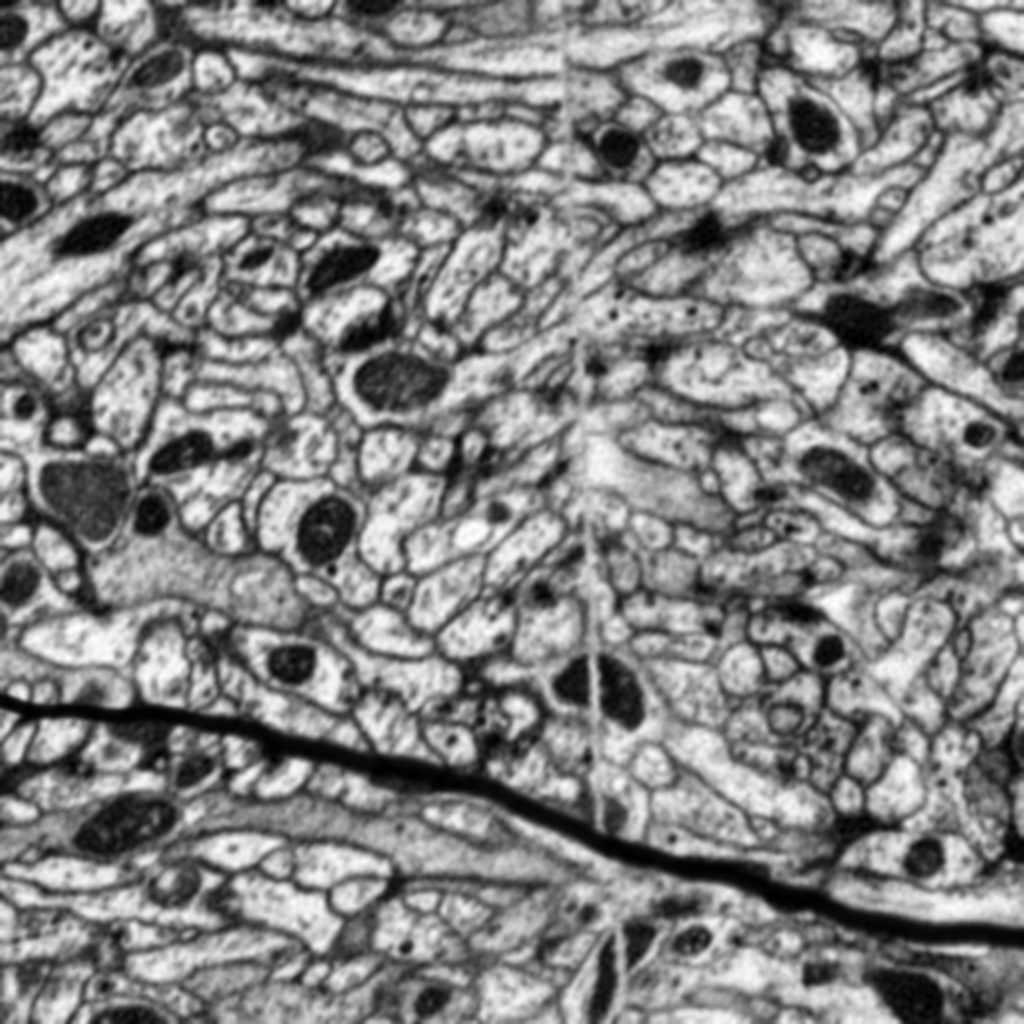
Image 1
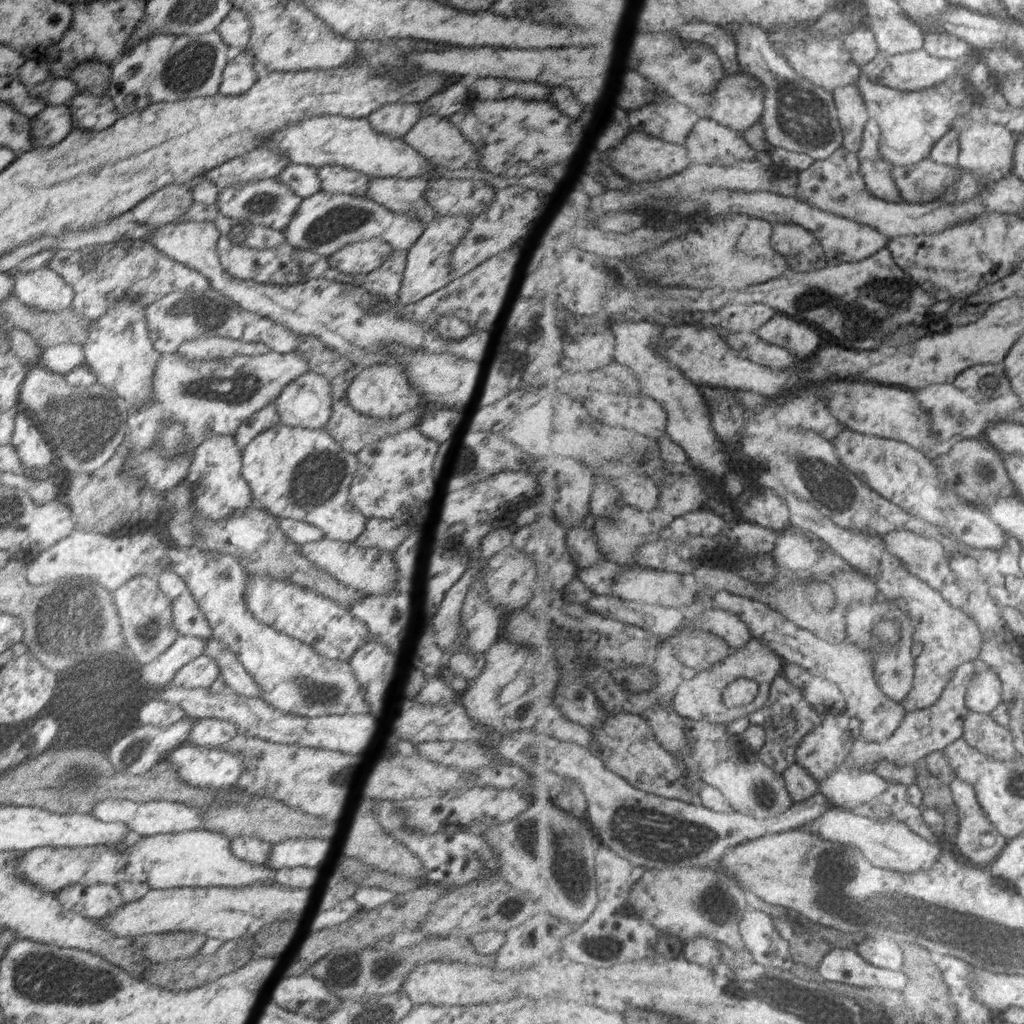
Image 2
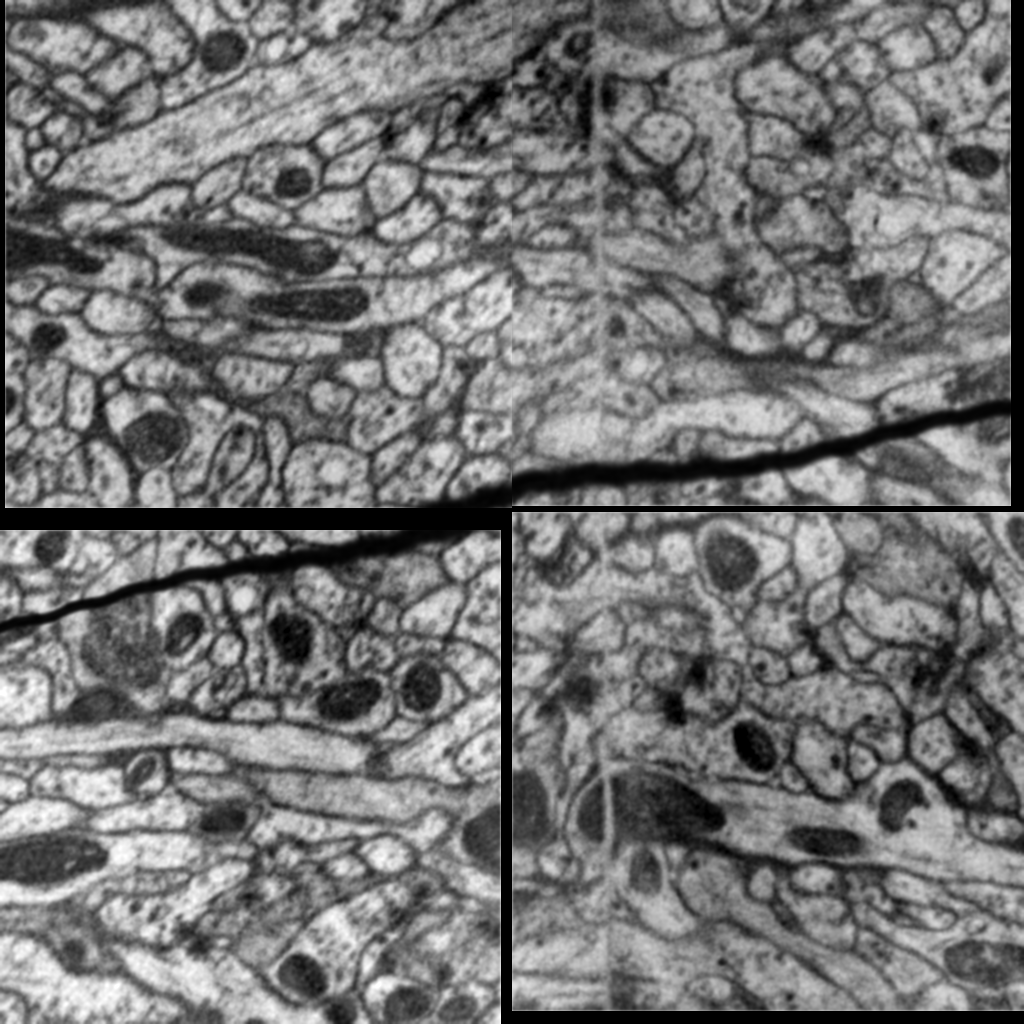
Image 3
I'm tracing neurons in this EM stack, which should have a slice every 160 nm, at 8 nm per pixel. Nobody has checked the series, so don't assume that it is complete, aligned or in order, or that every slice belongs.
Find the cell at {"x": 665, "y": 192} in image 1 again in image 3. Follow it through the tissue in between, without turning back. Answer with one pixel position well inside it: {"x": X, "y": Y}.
{"x": 665, "y": 138}

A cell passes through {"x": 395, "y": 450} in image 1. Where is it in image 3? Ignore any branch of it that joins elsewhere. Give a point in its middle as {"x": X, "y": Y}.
{"x": 410, "y": 362}

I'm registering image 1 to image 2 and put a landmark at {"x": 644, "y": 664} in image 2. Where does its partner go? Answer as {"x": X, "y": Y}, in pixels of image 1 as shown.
{"x": 690, "y": 696}

